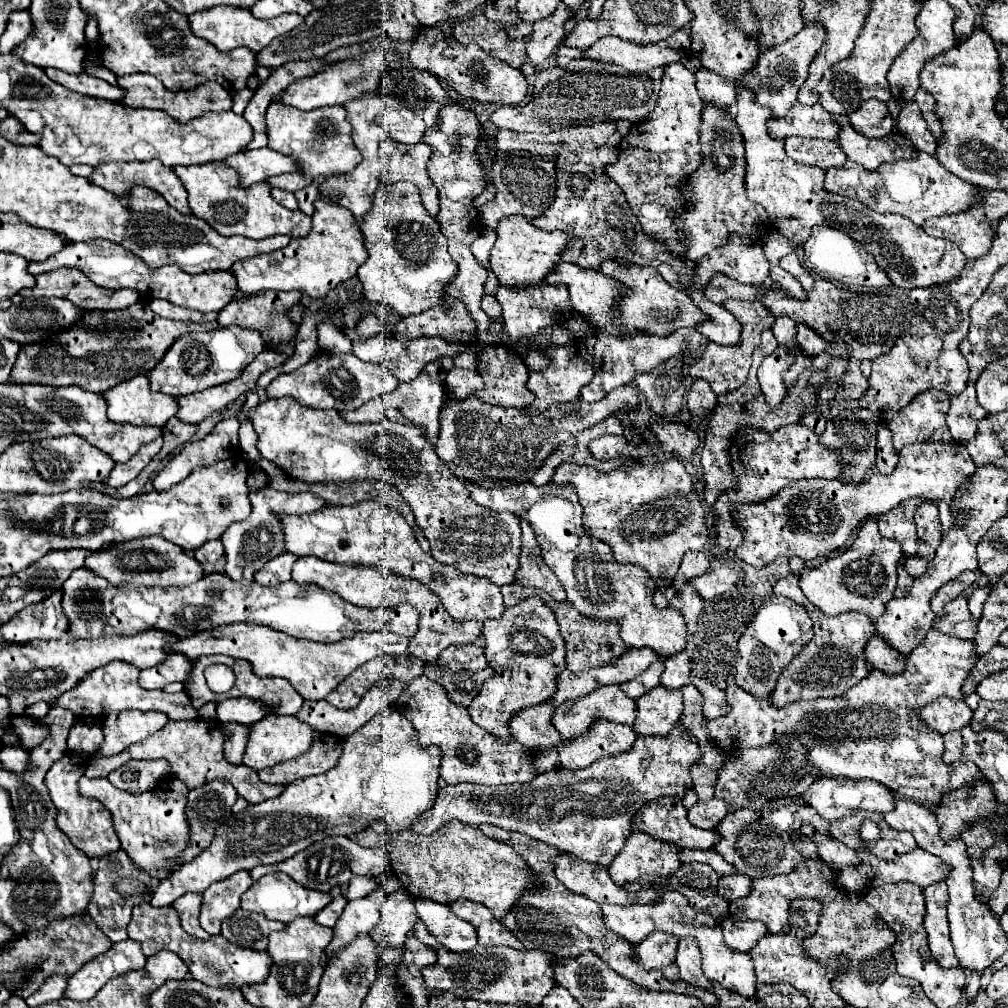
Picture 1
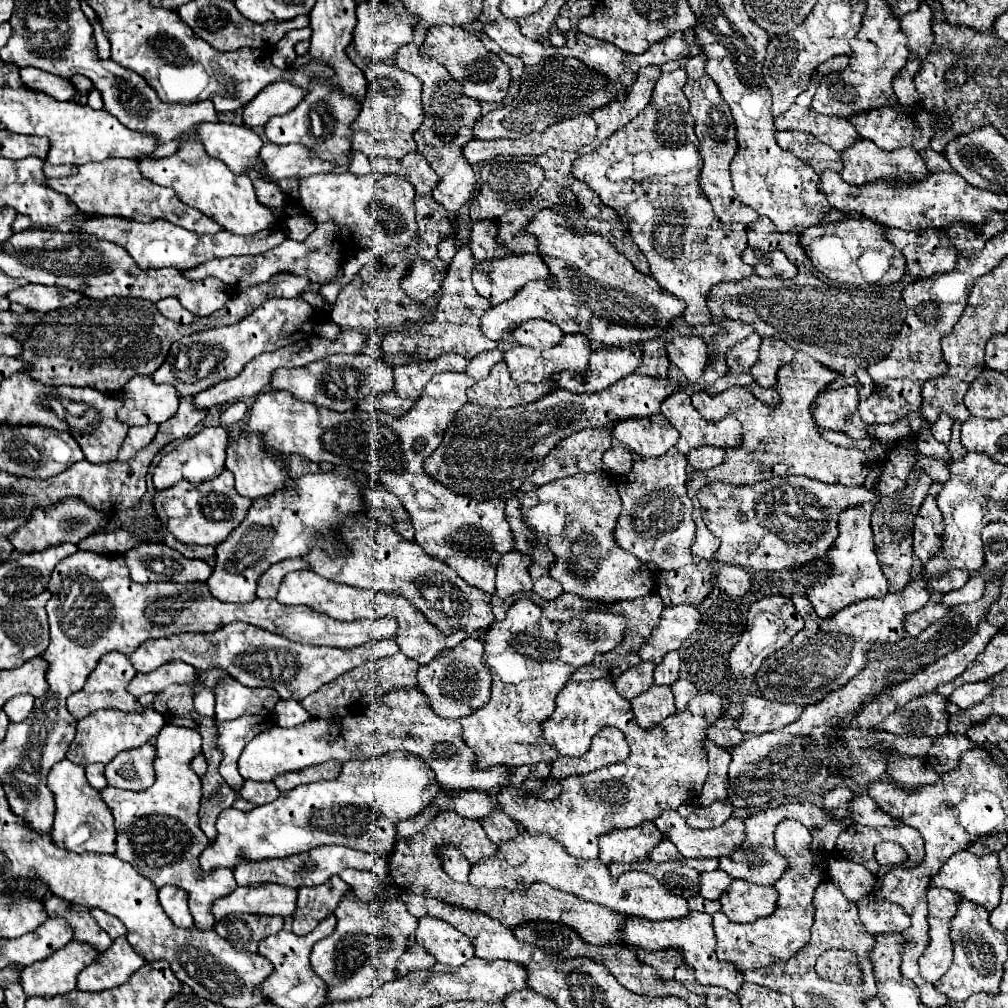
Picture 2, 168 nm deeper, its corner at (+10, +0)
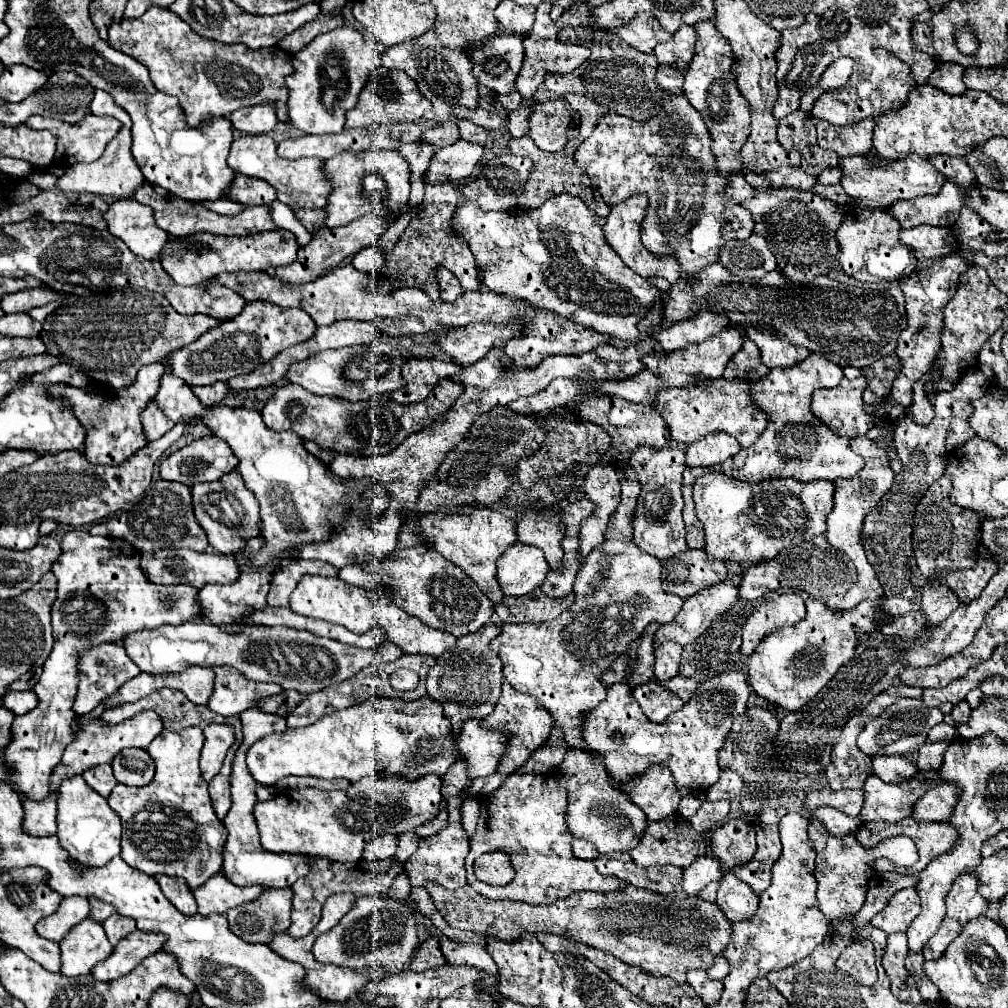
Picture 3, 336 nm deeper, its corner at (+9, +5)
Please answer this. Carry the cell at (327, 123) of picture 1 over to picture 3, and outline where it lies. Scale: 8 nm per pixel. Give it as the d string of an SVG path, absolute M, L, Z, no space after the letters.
M338 27L318 35L292 57L294 73L286 77L288 123L306 135L342 133L346 111L354 109L370 73L380 67L380 57L366 45L354 27Z

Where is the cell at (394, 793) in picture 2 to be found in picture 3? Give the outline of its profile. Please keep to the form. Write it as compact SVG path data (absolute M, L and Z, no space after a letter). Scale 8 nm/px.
M378 775L354 781L342 791L304 787L276 793L268 801L256 803L254 819L260 833L260 845L266 851L306 853L314 857L330 857L340 863L356 863L362 859L364 847L376 839L376 835L416 831L422 823L434 819L440 799L442 779L436 775L424 775L420 779Z

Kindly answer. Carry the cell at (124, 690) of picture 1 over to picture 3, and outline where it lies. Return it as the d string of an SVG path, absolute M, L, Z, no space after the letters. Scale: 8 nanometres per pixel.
M108 643L108 645L98 645L92 651L84 651L80 657L80 685L78 685L78 695L76 695L76 701L72 707L74 713L80 717L90 713L98 703L102 703L106 697L118 693L118 689L138 673L140 673L140 669L126 655L122 645Z

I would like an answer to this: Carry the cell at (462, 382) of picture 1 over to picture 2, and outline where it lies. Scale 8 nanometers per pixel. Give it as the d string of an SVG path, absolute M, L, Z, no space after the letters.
M441 372L431 378L427 388L423 388L423 396L415 402L415 408L407 412L403 418L393 418L387 416L385 412L365 412L361 408L349 410L349 412L333 412L327 408L319 408L309 402L299 402L295 396L283 390L269 390L257 396L253 408L251 408L251 418L247 432L261 432L265 442L279 452L285 454L303 454L313 462L331 462L331 464L341 464L341 466L351 466L353 470L361 470L367 474L377 474L381 484L395 494L405 510L411 516L411 524L415 528L415 542L433 558L445 562L451 566L467 584L481 588L487 594L495 594L495 568L497 560L511 552L515 542L513 542L513 532L507 524L505 518L505 500L493 498L485 502L477 502L467 496L453 494L445 486L437 484L431 476L423 472L423 460L435 452L435 448L441 444L447 426L451 424L455 412L467 404L467 390L475 384L471 376L467 374L457 374L457 372Z

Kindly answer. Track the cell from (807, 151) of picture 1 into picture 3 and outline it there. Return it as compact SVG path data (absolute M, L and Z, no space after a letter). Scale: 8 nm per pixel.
M794 111L792 115L778 121L778 141L784 149L800 151L802 169L818 177L826 167L838 165L838 155L830 149L822 149L816 141L814 117L804 111Z

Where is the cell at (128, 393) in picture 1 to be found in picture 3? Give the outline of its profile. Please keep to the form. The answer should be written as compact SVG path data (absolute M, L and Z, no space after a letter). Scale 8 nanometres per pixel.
M170 373L160 377L160 391L152 401L172 421L182 417L194 421L202 417L202 423L208 425L214 435L222 437L238 457L238 471L242 473L246 487L260 501L262 535L266 539L262 551L252 557L252 567L266 565L272 557L290 547L324 541L328 537L326 523L342 523L346 509L354 509L362 519L372 521L372 517L380 517L384 507L388 507L388 491L384 485L346 479L338 481L336 477L330 477L326 465L304 449L302 439L294 435L294 431L278 433L268 429L260 413L254 409L232 409L226 405L200 407L192 389L180 377Z

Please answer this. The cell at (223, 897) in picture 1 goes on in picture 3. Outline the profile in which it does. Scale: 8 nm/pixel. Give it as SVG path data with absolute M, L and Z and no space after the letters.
M200 727L162 731L148 747L156 765L152 783L148 787L116 785L108 797L108 805L120 815L124 827L120 857L152 877L182 877L192 891L222 871L226 841L224 825L210 807L208 783L200 775L198 757L202 745L204 733Z

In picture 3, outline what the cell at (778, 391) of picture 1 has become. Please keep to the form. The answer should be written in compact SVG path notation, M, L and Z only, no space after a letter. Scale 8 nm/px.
M748 327L746 333L758 345L762 363L766 367L790 367L790 365L800 363L800 359L802 359L800 349L804 349L804 347L790 345L788 341L784 341L780 337L762 333L762 331L752 329L752 327Z

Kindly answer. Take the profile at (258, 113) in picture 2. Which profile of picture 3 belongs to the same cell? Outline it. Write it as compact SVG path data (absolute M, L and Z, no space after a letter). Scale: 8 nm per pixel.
M260 103L254 107L240 107L228 117L234 125L234 129L248 133L248 135L260 135L268 133L276 123L276 109L272 103Z

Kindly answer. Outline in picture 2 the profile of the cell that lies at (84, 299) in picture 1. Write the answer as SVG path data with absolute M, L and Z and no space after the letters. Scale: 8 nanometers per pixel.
M27 284L23 288L15 288L7 294L9 302L17 302L25 306L27 310L35 312L49 312L57 308L71 306L79 302L83 296L79 292L71 292L67 288L55 288L55 286L41 286L41 284Z

